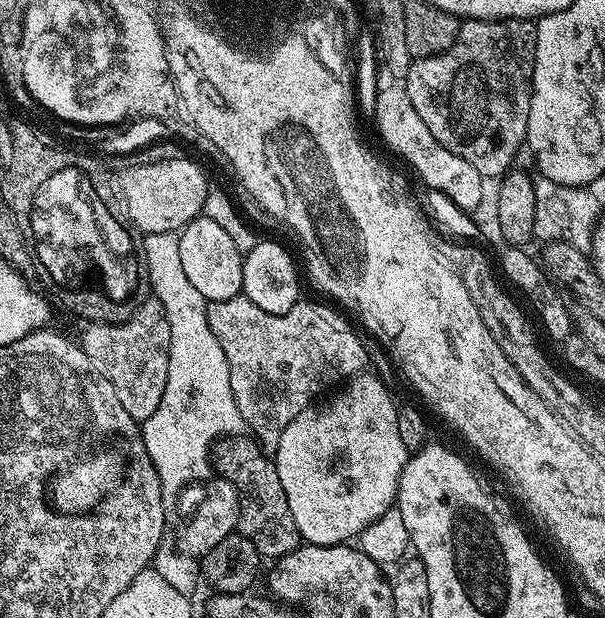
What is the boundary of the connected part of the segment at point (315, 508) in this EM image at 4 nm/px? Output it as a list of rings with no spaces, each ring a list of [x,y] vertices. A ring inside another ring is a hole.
[[[368,374],[352,376],[335,392],[337,395],[333,399],[325,398],[298,413],[298,417],[286,425],[282,441],[278,441],[278,449],[274,452],[278,481],[282,481],[282,489],[286,489],[286,501],[290,501],[290,513],[304,543],[319,547],[347,544],[359,537],[366,525],[378,521],[378,517],[396,502],[398,481],[410,452],[402,445],[398,433],[397,401],[392,400],[387,385],[378,376]]]

